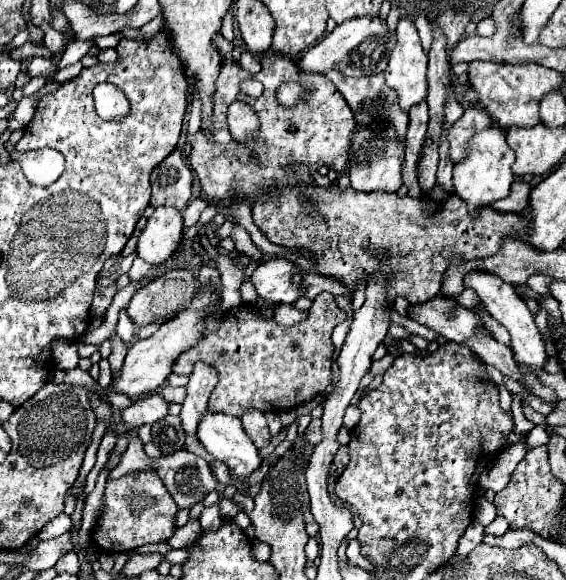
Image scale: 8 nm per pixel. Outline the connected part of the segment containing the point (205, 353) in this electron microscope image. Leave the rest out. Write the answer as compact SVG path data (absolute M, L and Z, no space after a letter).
M319 293L319 297L315 297L313 305L307 311L307 317L291 327L283 327L273 317L261 315L257 305L241 303L227 311L227 315L221 319L219 331L203 331L199 343L193 345L191 349L183 351L175 359L173 373L189 375L197 361L211 365L217 371L219 381L209 397L207 407L215 413L227 413L227 415L241 417L243 409L247 409L247 407L255 407L263 413L291 411L291 409L305 405L307 401L315 399L331 385L331 361L333 361L331 333L333 333L335 325L339 325L345 319L347 319L347 313L337 305L337 301L331 293Z

